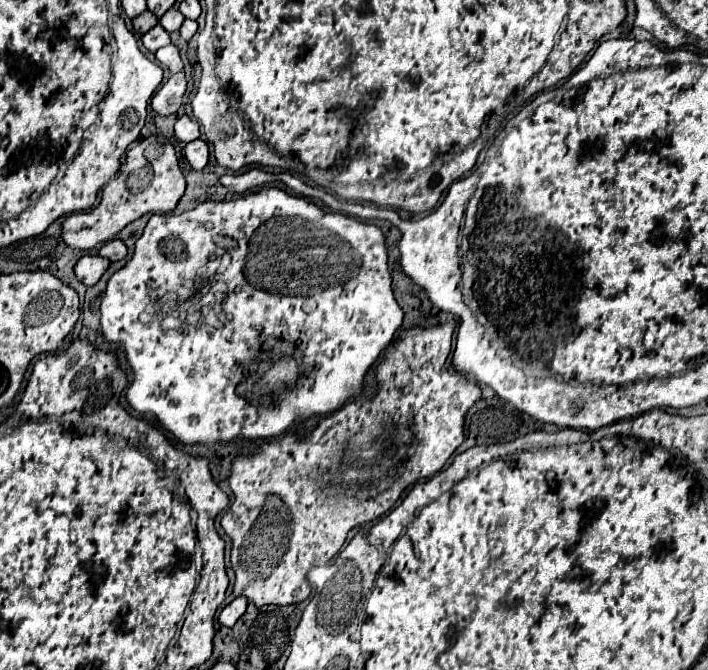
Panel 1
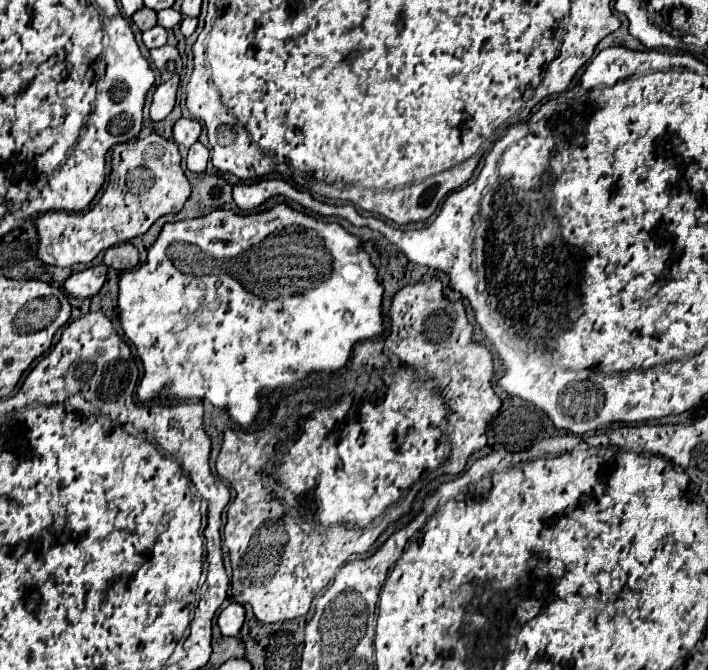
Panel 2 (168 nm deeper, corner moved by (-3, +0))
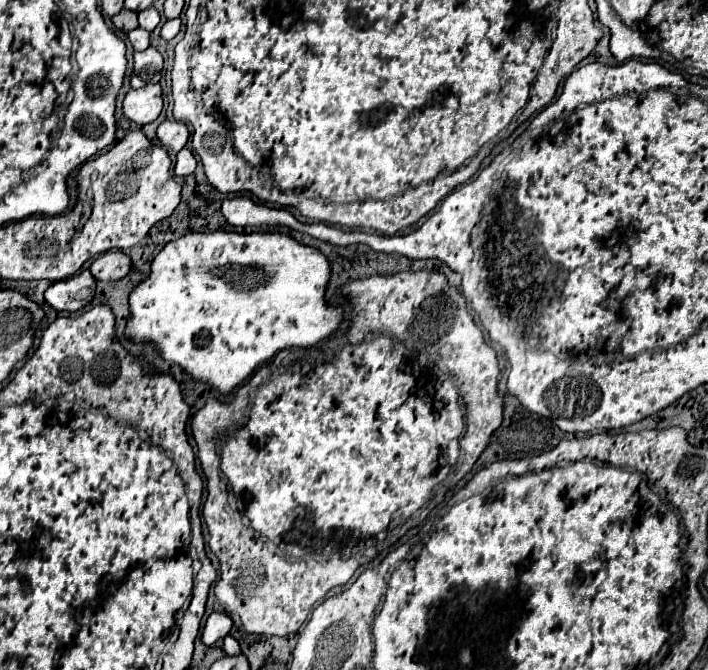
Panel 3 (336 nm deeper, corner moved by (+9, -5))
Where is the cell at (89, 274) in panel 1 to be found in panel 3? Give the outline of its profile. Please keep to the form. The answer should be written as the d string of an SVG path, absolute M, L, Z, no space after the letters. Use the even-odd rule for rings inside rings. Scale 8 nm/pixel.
M82 270L80 274L54 282L46 290L44 298L56 310L76 312L94 298L94 288L96 288L96 280L90 274L90 270Z

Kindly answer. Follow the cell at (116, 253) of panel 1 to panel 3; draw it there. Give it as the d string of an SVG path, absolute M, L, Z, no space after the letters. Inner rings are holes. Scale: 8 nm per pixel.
M112 250L112 252L104 252L100 254L92 266L90 272L96 280L120 280L130 272L130 258L120 252L120 250Z

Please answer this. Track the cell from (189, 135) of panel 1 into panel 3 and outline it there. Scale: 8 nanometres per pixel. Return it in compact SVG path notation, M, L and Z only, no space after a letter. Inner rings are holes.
M166 120L166 122L162 122L158 126L158 140L160 140L162 146L168 146L174 152L178 152L188 142L188 128L186 128L184 122L170 122L170 120Z

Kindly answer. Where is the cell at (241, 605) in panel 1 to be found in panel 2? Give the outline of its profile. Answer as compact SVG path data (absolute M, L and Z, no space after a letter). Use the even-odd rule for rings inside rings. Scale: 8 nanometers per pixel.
M230 603L220 615L218 615L218 627L222 635L238 635L244 623L244 607L238 603Z

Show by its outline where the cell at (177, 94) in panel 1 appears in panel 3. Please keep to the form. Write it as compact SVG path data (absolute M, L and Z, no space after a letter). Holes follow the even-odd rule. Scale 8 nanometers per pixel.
M146 84L140 90L130 90L124 98L124 114L138 126L154 122L162 112L160 84Z

